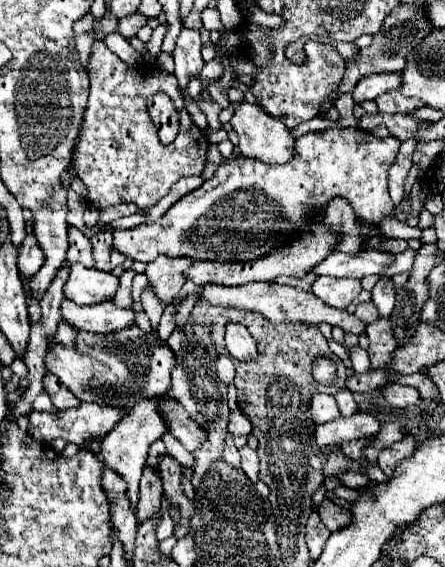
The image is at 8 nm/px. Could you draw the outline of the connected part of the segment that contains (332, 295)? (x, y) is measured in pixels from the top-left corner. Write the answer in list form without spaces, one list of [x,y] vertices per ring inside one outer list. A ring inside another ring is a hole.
[[[316,277],[316,281],[312,283],[312,293],[320,297],[326,305],[336,309],[346,309],[348,303],[352,303],[360,291],[362,285],[358,279]]]

